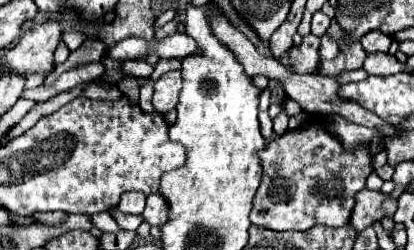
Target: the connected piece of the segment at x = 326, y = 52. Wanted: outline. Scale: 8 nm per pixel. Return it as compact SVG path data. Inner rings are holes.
M323 35L321 37L321 45L319 45L319 57L321 59L335 59L339 53L341 53L339 43L333 37Z

